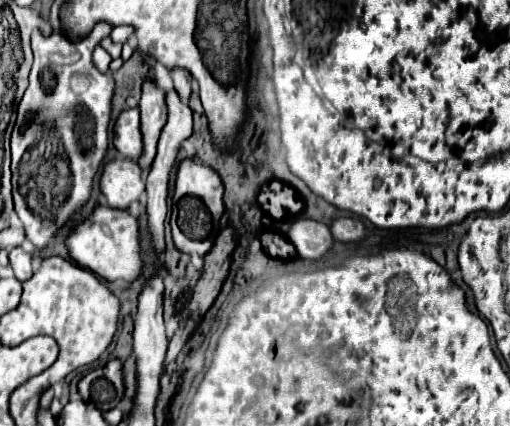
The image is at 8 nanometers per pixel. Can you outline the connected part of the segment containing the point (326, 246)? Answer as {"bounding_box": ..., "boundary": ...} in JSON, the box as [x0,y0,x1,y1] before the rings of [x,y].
{"bounding_box":[288,217,334,259],"boundary":[[[298,217],[292,221],[288,239],[298,249],[298,255],[304,259],[322,259],[334,245],[332,231],[326,223]]]}

